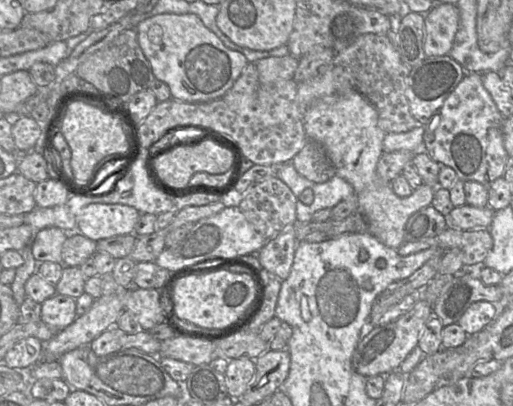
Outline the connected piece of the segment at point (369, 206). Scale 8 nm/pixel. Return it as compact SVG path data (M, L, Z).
M353 91L348 94L324 97L316 100L303 115L303 125L306 136L321 144L327 156L333 164L336 175L345 179L354 189L358 199L358 210L368 224L368 232L382 244L398 249L405 243L405 226L409 217L420 209L432 203L436 188L424 184L413 190L407 197L397 196L391 184L380 179L376 173L376 167L383 151L384 130L379 125L379 115L376 108L359 92Z

